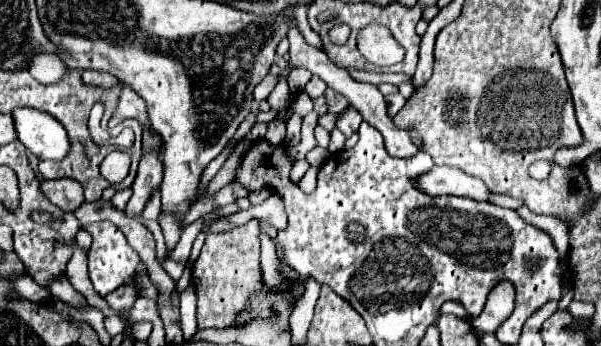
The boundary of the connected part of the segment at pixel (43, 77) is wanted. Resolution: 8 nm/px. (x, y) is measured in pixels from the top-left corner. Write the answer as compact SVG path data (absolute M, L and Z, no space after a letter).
M39 55L33 57L29 63L29 73L43 85L51 85L51 83L59 83L63 79L63 75L67 73L67 65L61 65L61 59L55 55Z

